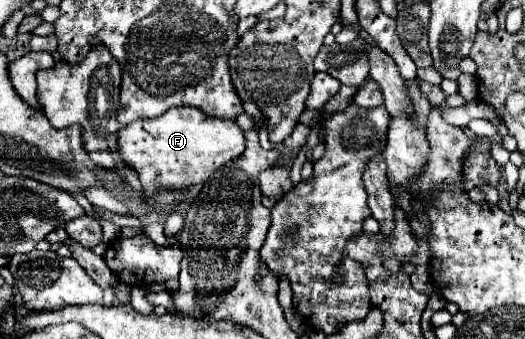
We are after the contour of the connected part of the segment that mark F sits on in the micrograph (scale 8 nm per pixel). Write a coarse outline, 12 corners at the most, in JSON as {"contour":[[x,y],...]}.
{"contour":[[190,107],[118,133],[144,193],[204,183],[246,141]]}

